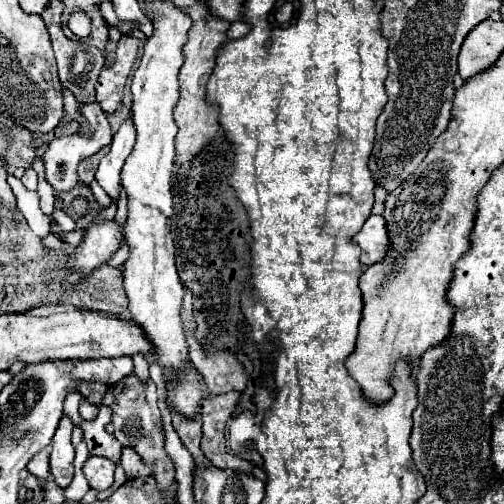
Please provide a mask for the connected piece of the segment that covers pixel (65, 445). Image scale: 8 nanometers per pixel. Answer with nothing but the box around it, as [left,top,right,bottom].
[51,416,73,488]

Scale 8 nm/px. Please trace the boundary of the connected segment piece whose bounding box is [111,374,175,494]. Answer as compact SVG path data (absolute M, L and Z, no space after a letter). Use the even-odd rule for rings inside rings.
M129 374L125 378L123 390L115 396L115 404L111 406L111 410L113 410L111 422L115 426L113 436L121 442L123 448L131 446L145 464L153 466L151 476L155 478L161 494L165 494L171 488L171 484L175 482L175 466L173 466L173 460L165 452L165 430L163 430L163 422L161 422L161 412L157 408L155 382L151 378L139 380L135 374Z

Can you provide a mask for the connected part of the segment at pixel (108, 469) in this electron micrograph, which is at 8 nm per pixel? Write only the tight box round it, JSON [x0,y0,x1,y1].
[83,456,115,492]

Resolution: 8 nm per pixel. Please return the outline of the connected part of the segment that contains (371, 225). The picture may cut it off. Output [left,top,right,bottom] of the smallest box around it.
[355,214,391,266]

